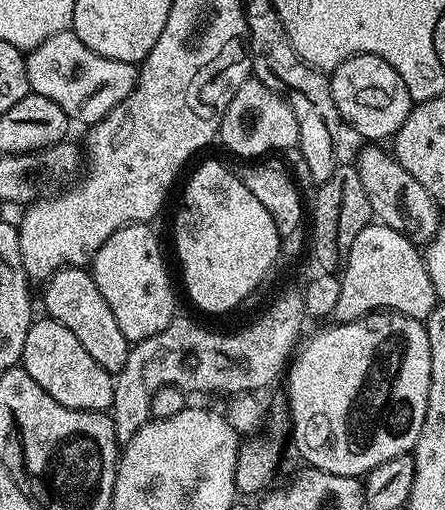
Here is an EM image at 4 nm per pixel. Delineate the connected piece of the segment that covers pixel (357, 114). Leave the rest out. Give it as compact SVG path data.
M352 55L335 67L329 76L330 92L336 101L336 109L343 120L346 119L354 126L354 131L358 135L363 135L366 139L386 139L398 134L399 129L404 125L406 118L410 116L412 110L412 100L400 73L388 65L379 55Z

